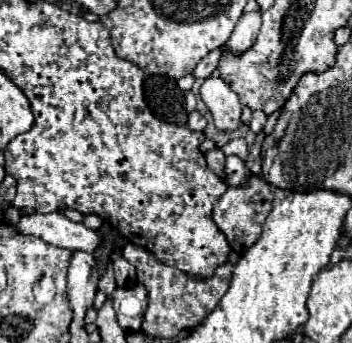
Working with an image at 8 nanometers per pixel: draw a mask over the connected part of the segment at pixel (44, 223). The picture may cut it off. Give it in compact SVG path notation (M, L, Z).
M58 211L48 215L40 215L40 213L22 215L20 221L16 223L16 229L18 233L40 237L50 245L80 249L88 253L92 253L100 243L100 235L96 231L86 229L82 223L70 221L66 215Z

